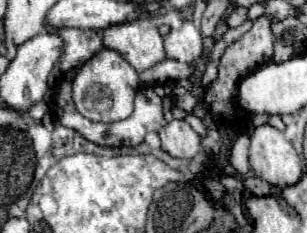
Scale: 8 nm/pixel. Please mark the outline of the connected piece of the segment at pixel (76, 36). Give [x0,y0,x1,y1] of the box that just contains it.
[58,28,102,72]

